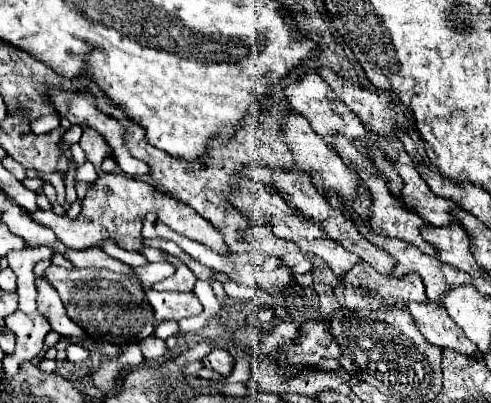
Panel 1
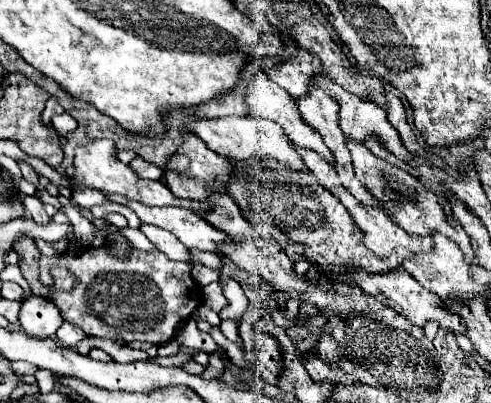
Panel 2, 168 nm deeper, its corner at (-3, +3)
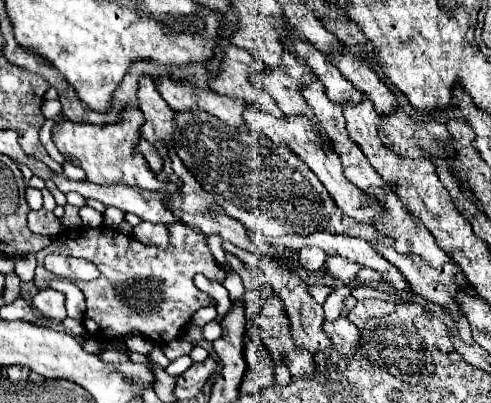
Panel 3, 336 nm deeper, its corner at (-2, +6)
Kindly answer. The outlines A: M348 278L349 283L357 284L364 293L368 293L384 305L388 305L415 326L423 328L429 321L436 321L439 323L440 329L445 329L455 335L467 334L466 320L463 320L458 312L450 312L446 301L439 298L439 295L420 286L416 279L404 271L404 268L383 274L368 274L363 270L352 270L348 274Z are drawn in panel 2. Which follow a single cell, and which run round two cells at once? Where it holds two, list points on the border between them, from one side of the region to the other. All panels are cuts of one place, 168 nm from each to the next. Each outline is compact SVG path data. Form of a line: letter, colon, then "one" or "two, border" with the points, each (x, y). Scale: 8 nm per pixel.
A: one

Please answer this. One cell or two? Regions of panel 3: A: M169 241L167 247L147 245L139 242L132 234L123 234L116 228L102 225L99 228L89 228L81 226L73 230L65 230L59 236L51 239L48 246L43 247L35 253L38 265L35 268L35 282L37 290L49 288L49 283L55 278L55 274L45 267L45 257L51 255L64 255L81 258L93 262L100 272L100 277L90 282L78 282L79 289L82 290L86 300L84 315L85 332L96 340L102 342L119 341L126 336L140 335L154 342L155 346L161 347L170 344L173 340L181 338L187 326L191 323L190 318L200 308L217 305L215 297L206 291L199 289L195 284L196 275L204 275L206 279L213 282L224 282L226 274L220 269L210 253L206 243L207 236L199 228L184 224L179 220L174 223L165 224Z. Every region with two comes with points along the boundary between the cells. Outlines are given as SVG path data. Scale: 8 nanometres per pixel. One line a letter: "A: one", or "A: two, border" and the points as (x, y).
A: one

